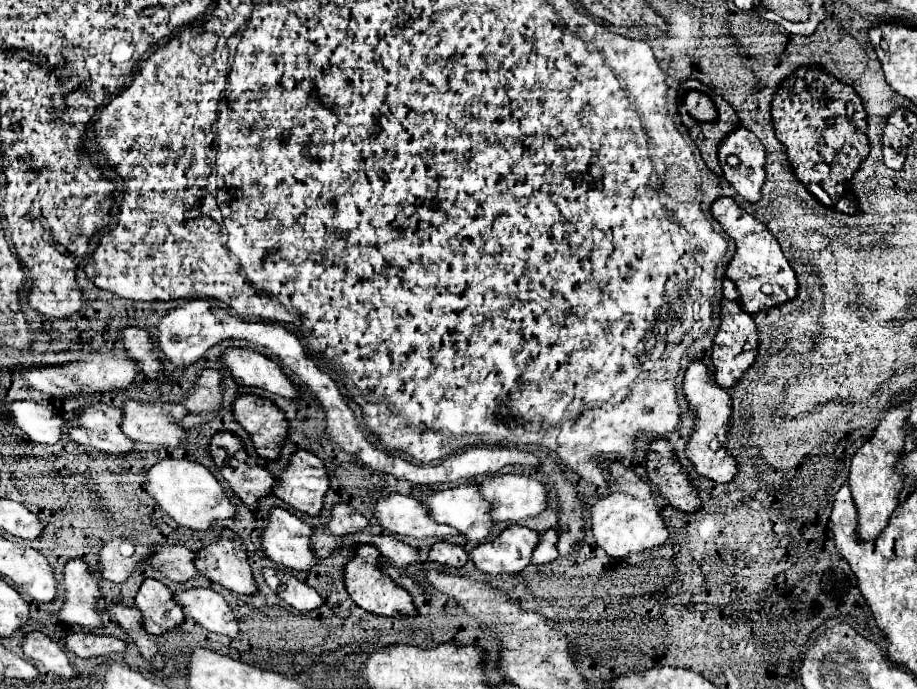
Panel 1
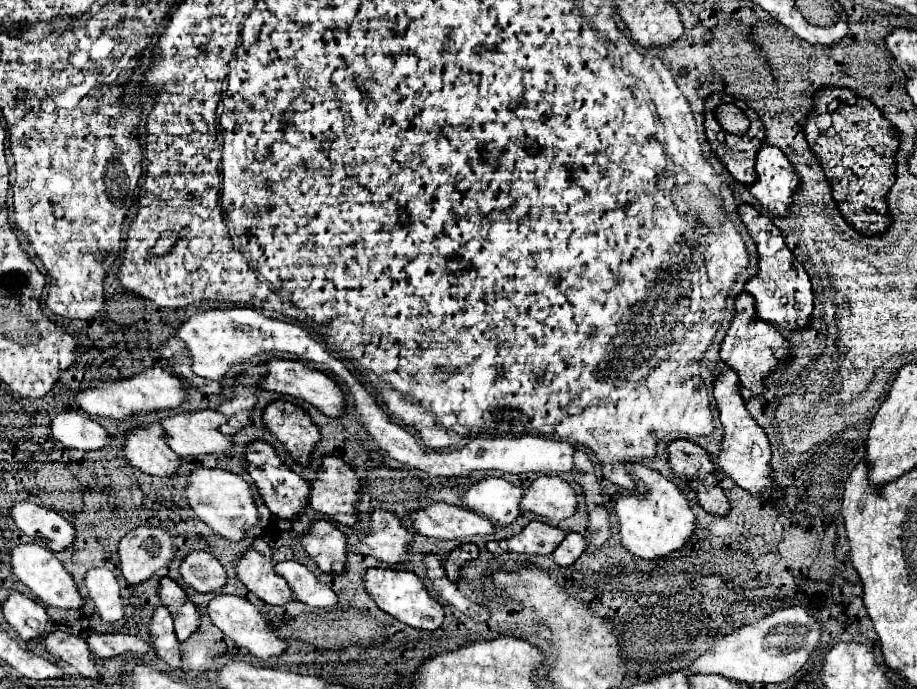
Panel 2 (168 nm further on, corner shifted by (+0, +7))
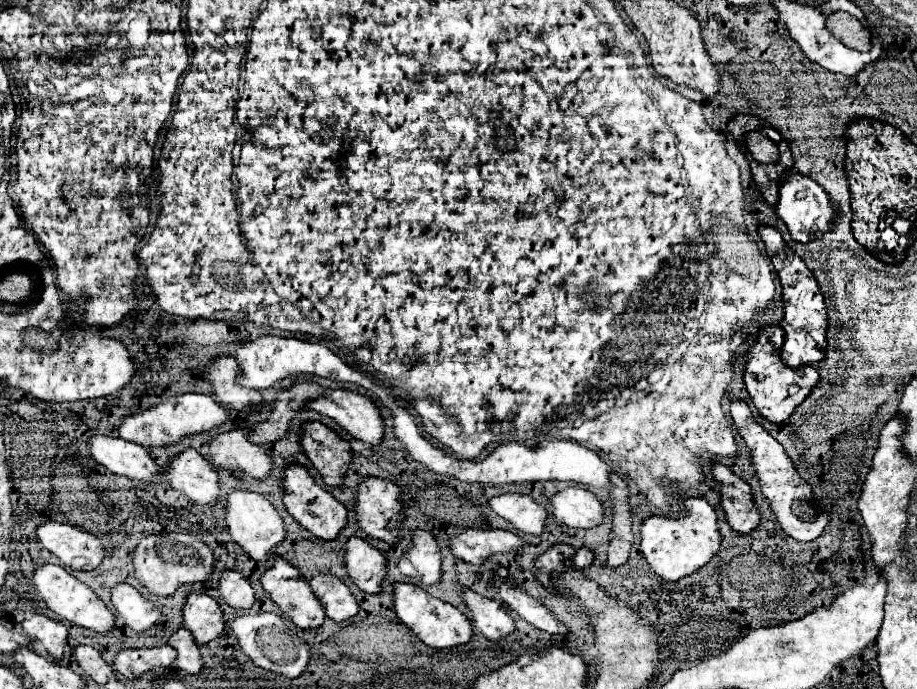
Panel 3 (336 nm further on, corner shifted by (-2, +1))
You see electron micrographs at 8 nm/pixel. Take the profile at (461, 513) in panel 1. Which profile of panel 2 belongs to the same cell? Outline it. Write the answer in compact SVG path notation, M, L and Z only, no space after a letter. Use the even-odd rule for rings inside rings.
M483 478L481 482L473 484L465 494L463 494L463 502L477 514L483 514L485 518L489 518L493 524L511 524L519 518L521 514L521 498L523 498L523 488L515 486L503 478Z

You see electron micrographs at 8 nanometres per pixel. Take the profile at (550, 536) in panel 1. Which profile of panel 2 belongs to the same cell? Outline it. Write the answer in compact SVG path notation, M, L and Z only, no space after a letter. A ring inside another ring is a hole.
M567 534L567 538L553 552L553 560L559 566L571 566L585 550L585 538L581 534Z

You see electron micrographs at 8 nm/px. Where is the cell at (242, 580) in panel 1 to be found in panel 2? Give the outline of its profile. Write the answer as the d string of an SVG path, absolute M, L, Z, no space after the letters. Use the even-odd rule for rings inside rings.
M255 538L253 548L239 558L237 574L249 592L267 604L285 606L295 600L289 584L275 572L273 552L263 538Z

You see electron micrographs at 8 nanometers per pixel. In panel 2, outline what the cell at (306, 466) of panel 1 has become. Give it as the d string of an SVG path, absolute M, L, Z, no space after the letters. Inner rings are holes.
M325 456L319 478L311 482L309 506L317 512L331 516L335 522L355 526L359 512L355 504L363 492L363 480L353 468L337 456Z

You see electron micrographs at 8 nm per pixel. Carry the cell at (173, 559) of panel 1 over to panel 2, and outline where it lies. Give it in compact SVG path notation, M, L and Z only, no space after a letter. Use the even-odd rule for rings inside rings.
M191 552L181 564L181 576L195 592L219 592L227 582L221 562L209 552Z

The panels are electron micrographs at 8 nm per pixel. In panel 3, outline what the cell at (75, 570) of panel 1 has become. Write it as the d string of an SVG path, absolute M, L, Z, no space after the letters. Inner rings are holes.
M115 584L111 588L111 602L115 606L115 614L123 626L133 628L135 632L143 632L155 626L161 614L147 602L139 590L129 584Z

